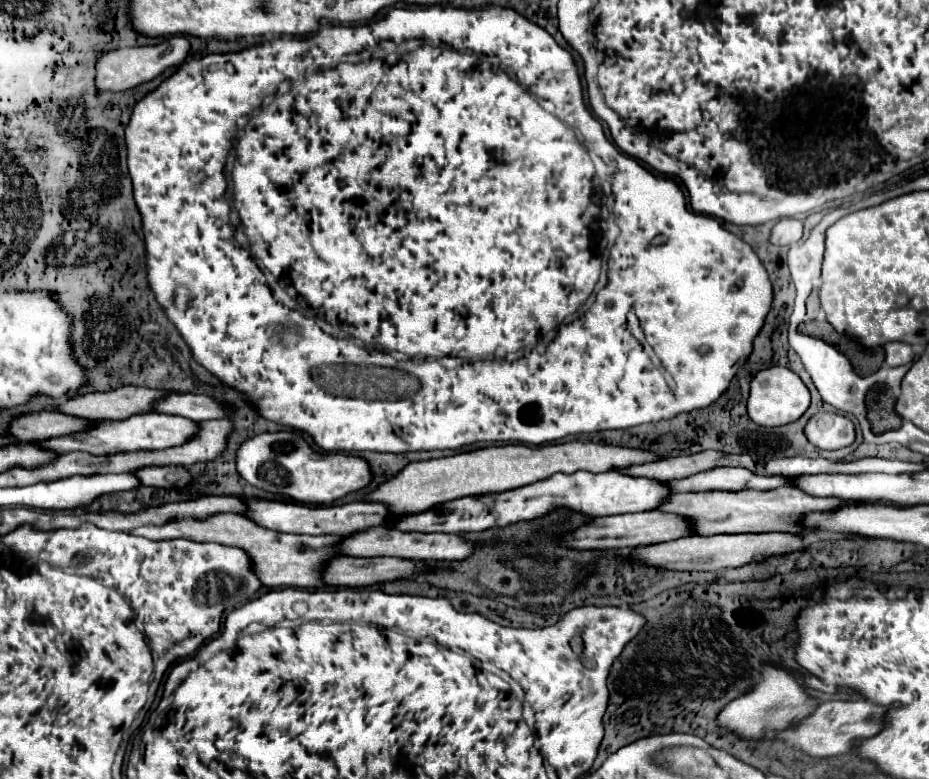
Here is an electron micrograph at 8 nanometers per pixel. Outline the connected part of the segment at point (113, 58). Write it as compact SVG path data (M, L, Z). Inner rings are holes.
M176 35L176 37L168 37L166 41L158 43L158 45L144 45L144 47L126 47L126 49L114 49L104 53L98 61L96 61L96 87L100 91L126 91L126 89L134 89L146 81L152 81L154 77L158 77L160 73L164 73L168 67L180 65L186 55L188 55L190 43L186 41L186 37Z

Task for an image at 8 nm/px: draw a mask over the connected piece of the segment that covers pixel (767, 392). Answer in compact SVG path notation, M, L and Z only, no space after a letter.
M768 367L764 371L758 371L756 377L750 383L750 397L748 397L748 415L756 425L762 427L780 427L786 423L792 423L804 415L804 411L810 405L810 391L802 383L802 379L790 371L788 367Z

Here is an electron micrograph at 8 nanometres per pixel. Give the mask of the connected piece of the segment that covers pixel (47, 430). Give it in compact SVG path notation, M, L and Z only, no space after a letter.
M34 413L34 415L22 415L12 423L12 435L20 441L46 441L52 437L64 437L64 435L76 435L92 429L98 421L84 419L84 417L72 417L64 413Z

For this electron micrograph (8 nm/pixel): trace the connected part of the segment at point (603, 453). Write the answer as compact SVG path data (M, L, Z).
M568 441L568 443L542 445L542 447L526 447L526 445L486 447L486 449L476 449L476 451L468 451L468 453L460 453L452 457L410 463L396 477L392 477L384 485L380 485L374 493L370 493L366 501L386 503L392 515L422 513L434 505L440 505L452 499L530 485L530 483L548 479L550 475L558 471L574 473L582 469L590 473L604 473L614 467L630 467L630 465L640 465L640 463L656 461L656 459L660 457L642 449L612 447L612 445L582 443L582 441Z

